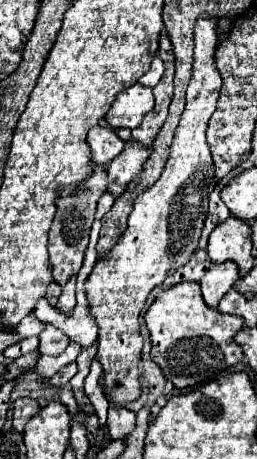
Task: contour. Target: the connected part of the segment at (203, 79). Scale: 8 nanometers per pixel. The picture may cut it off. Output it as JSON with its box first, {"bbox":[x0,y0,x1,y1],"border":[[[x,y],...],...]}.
{"bbox":[85,16,223,406],"border":[[[201,16],[195,26],[195,62],[187,86],[187,106],[175,130],[163,174],[151,188],[139,194],[127,230],[105,258],[97,258],[97,264],[85,282],[91,312],[99,324],[97,358],[101,360],[105,374],[105,396],[119,406],[137,400],[141,394],[139,362],[143,338],[139,334],[139,312],[145,306],[149,292],[193,256],[207,216],[207,178],[213,178],[213,158],[205,140],[205,130],[223,86],[223,78],[215,66],[215,48],[217,20],[213,16]]]}

